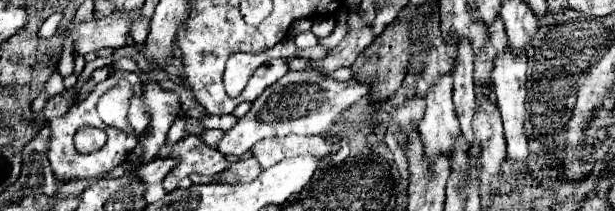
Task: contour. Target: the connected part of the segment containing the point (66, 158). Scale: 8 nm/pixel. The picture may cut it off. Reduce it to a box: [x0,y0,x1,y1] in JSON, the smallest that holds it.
[48,71,146,181]

